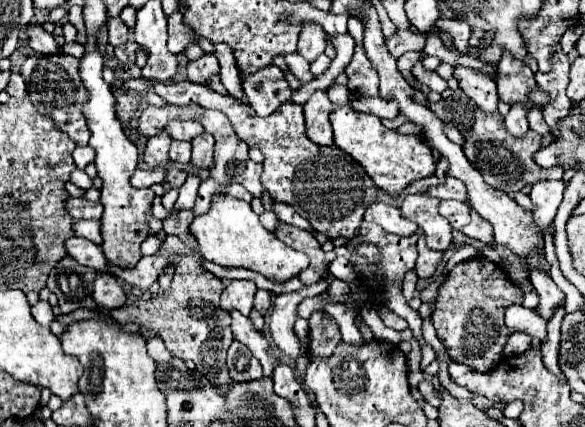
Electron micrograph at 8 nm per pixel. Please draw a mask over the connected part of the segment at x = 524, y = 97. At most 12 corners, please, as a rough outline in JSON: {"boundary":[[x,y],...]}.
{"boundary":[[503,52],[497,90],[507,104],[525,102],[537,90],[533,70]]}

